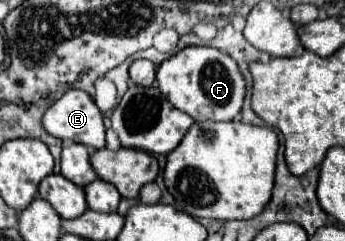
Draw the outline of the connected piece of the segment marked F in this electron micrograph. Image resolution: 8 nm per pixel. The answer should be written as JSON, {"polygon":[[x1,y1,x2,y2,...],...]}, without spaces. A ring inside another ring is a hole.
{"polygon":[[185,47,157,67,157,85,167,101,195,121,231,121,241,111,245,81,237,63,211,47]]}

